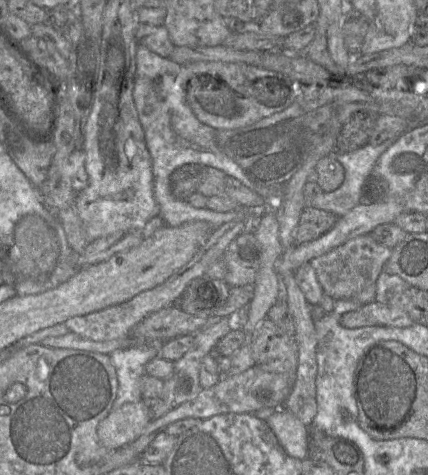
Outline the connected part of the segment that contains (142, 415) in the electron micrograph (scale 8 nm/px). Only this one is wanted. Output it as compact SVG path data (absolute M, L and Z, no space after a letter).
M142 400L122 405L99 423L97 434L109 449L128 445L140 436L152 421L151 408Z

